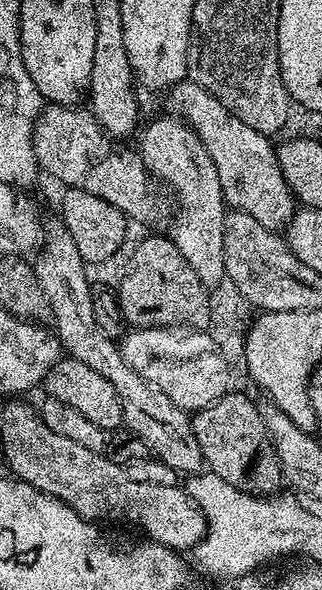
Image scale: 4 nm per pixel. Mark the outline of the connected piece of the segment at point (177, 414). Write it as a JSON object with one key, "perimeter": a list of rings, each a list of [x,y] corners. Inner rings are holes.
{"perimeter":[[[55,223],[55,226],[46,230],[45,236],[41,242],[41,248],[34,254],[33,264],[37,283],[41,283],[41,291],[45,291],[45,299],[49,299],[51,308],[51,320],[53,322],[53,332],[59,338],[62,352],[75,361],[85,363],[85,367],[90,367],[92,371],[97,371],[109,383],[113,383],[113,391],[121,403],[123,412],[123,425],[139,440],[147,444],[148,450],[158,460],[163,461],[169,467],[173,467],[176,473],[180,475],[195,475],[204,468],[201,447],[197,447],[197,439],[193,435],[193,427],[188,410],[177,407],[169,395],[165,395],[160,389],[155,389],[148,381],[143,381],[129,363],[125,363],[122,348],[117,347],[116,342],[97,327],[97,319],[93,319],[93,301],[91,299],[92,278],[87,278],[89,272],[83,257],[77,251],[77,246],[73,244],[73,239],[69,231],[63,228],[62,224]]]}

